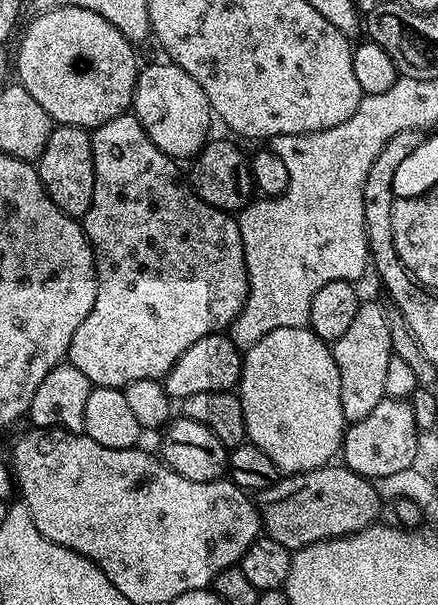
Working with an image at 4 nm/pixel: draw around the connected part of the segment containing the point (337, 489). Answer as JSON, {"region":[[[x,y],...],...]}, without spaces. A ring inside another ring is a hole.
{"region":[[[346,466],[335,467],[314,468],[308,472],[292,472],[284,475],[273,486],[261,490],[257,494],[257,507],[262,531],[277,542],[281,542],[281,546],[298,550],[322,540],[332,540],[338,536],[360,532],[376,523],[380,519],[379,511],[382,510],[384,504],[378,487],[367,477],[357,475]]]}

